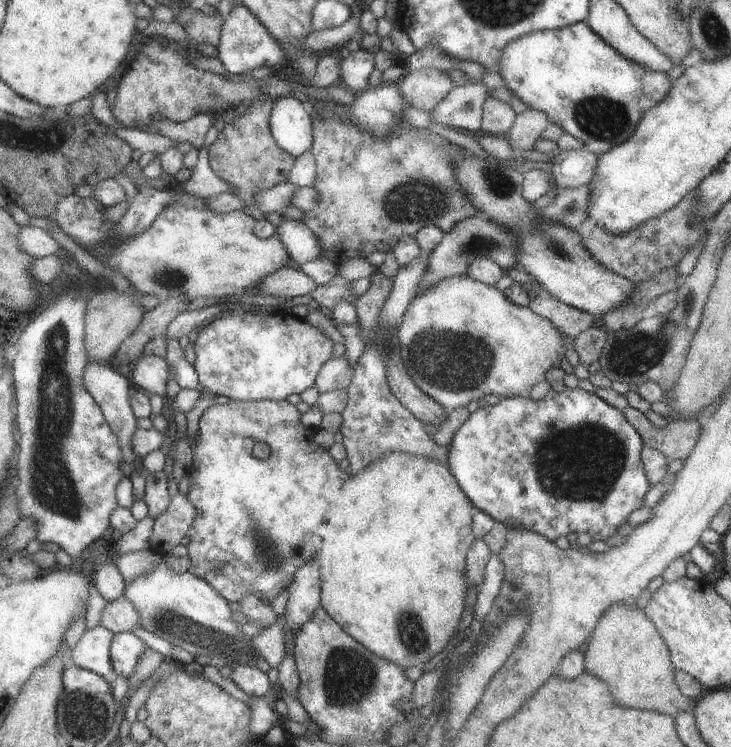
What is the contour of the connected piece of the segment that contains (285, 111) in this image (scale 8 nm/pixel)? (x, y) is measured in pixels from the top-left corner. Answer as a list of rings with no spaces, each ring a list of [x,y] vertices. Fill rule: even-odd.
[[[292,95],[275,98],[268,120],[275,146],[293,158],[310,150],[311,121],[310,114],[297,98]]]

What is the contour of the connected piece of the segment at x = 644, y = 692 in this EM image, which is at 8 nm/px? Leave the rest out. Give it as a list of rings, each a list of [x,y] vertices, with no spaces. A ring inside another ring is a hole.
[[[611,604],[609,608],[597,620],[595,628],[591,630],[589,638],[583,644],[583,671],[595,680],[605,680],[611,698],[615,704],[621,708],[632,708],[635,710],[648,710],[649,712],[658,712],[670,717],[690,705],[693,709],[694,702],[682,696],[675,684],[674,668],[669,660],[667,647],[661,636],[657,634],[653,624],[643,616],[643,612],[635,606],[625,606],[625,604]]]

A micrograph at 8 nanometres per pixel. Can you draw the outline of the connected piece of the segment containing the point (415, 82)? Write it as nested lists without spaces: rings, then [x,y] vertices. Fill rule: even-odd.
[[[417,69],[399,80],[403,102],[419,112],[431,112],[453,88],[453,82],[436,69]]]

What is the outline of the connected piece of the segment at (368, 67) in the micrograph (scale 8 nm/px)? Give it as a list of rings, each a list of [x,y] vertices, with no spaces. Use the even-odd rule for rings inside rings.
[[[367,50],[350,52],[339,62],[339,86],[353,93],[368,87],[368,76],[373,70],[373,56]]]

